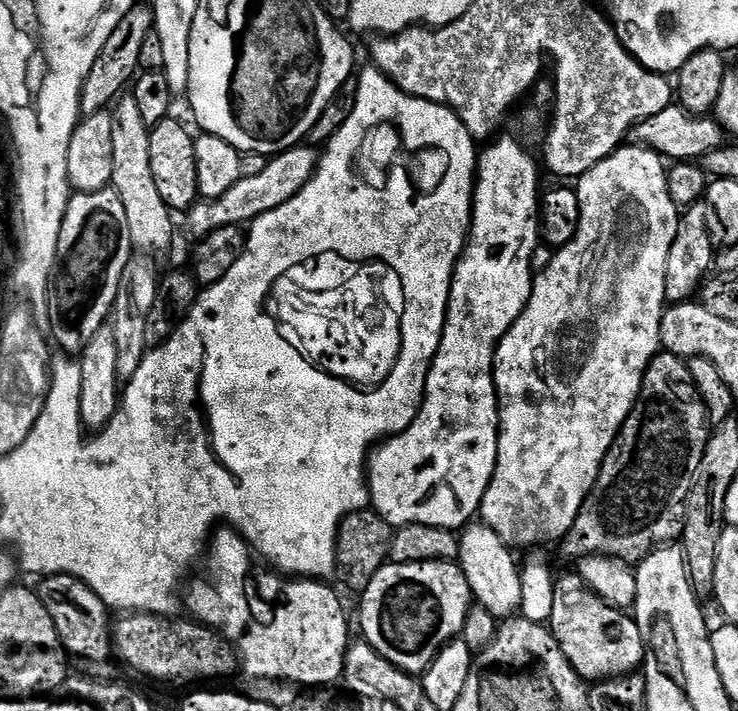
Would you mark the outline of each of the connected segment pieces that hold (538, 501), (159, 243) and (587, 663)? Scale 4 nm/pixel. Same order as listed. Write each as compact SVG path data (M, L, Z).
M621 146L607 156L598 166L594 166L575 185L582 218L578 230L570 242L555 249L546 270L535 273L532 281L532 293L522 310L522 314L510 326L510 330L500 340L496 356L492 359L492 377L496 387L496 406L500 409L500 437L498 438L498 458L496 469L490 478L490 486L480 503L479 519L502 542L513 550L528 548L531 544L540 544L543 540L563 541L565 534L574 526L586 498L592 493L594 482L600 473L606 454L612 449L621 426L632 413L640 399L644 371L661 351L660 331L666 307L666 262L670 258L670 246L674 246L674 234L678 234L678 222L682 212L677 208L674 198L670 198L668 173L665 161L659 152L639 146Z
M131 94L121 95L111 113L114 170L110 187L118 194L122 210L126 210L126 226L133 249L152 258L155 252L164 252L172 244L174 212L166 206L166 202L162 202L162 194L158 194L158 186L154 186L154 174L150 171L150 125L142 122L138 102L134 102Z
M579 574L564 576L554 584L554 619L550 624L550 631L560 643L560 649L572 669L585 682L599 682L609 678L619 678L635 673L644 662L644 643L642 634L638 630L635 619L627 611L611 608L604 600L600 600L588 587Z

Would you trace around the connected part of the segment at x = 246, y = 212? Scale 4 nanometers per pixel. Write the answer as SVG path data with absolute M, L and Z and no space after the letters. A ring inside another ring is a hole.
M297 146L295 148L287 148L285 152L277 152L275 156L267 161L268 164L261 172L256 172L253 176L248 174L241 175L238 182L234 182L234 186L230 186L230 190L226 190L226 194L222 194L217 200L201 199L199 202L187 209L188 216L188 232L192 235L193 241L206 238L206 234L210 234L214 230L222 230L222 226L248 226L253 220L257 220L262 214L266 214L270 210L274 210L278 206L282 206L286 202L290 202L290 198L297 196L306 186L306 182L310 182L310 178L316 172L318 163L318 152L312 146Z

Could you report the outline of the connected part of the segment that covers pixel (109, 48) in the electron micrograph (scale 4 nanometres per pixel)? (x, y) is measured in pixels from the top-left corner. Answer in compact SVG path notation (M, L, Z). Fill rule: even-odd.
M144 2L136 3L126 18L114 26L114 34L106 38L106 46L102 46L102 54L98 54L94 66L90 66L90 74L86 74L86 82L80 91L80 111L84 116L105 111L133 83L140 68L142 42L146 42L146 34L153 30L152 9Z

